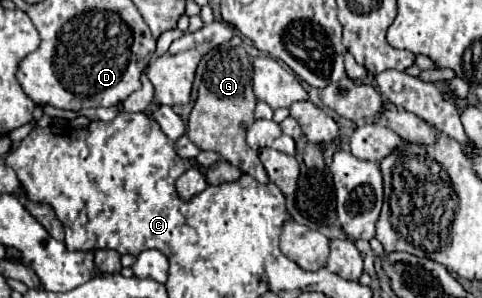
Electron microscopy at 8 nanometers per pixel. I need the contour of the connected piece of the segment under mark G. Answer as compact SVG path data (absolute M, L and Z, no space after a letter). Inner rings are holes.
M217 47L211 51L213 57L207 61L203 81L199 87L197 101L193 105L193 111L189 115L187 125L187 137L201 149L201 151L215 151L223 161L229 161L231 165L239 167L243 173L249 173L257 177L257 181L268 183L268 176L257 157L257 151L253 151L245 143L245 133L253 125L255 117L255 103L257 97L253 93L253 65L243 47Z

